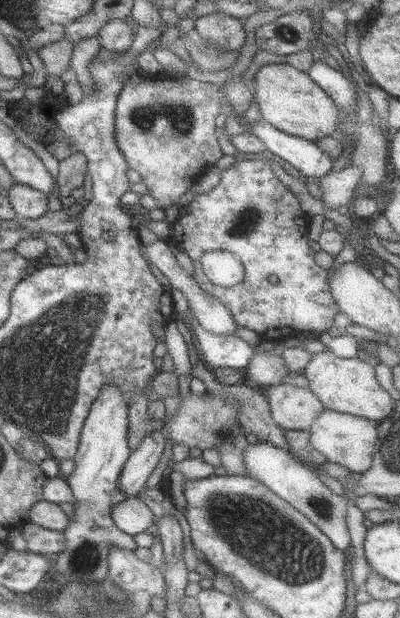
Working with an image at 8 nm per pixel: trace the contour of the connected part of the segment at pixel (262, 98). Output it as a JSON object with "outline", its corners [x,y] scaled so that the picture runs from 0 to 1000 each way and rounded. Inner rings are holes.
{"outline":[[[668,104],[638,120],[638,165],[650,173],[658,196],[700,214],[775,230],[830,220],[850,197],[850,178],[835,163],[785,133],[770,120],[720,104]]]}

